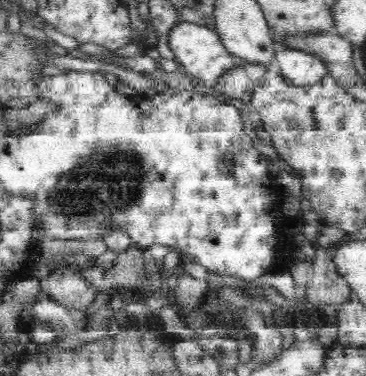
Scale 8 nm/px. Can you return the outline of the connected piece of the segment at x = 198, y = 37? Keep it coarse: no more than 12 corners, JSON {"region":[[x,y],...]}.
{"region":[[180,22],[167,43],[202,88],[250,60],[231,55],[215,28]]}

